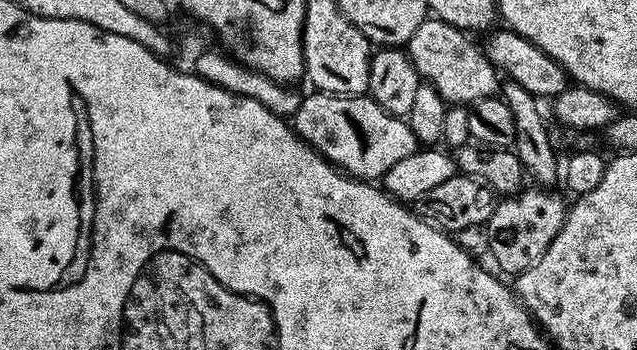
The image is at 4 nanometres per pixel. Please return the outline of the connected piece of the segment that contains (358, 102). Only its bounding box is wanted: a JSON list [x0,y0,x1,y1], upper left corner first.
[293,92,420,182]

